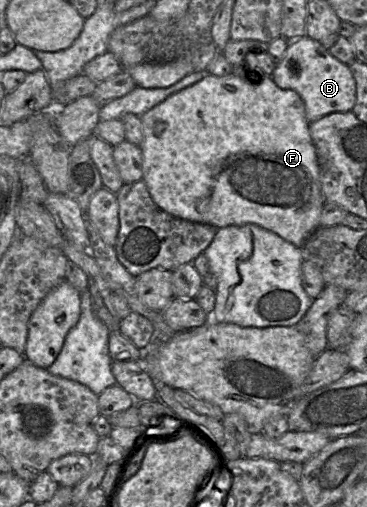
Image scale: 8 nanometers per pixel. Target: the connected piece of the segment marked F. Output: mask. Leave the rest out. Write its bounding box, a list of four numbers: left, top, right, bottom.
[140,73,326,247]

